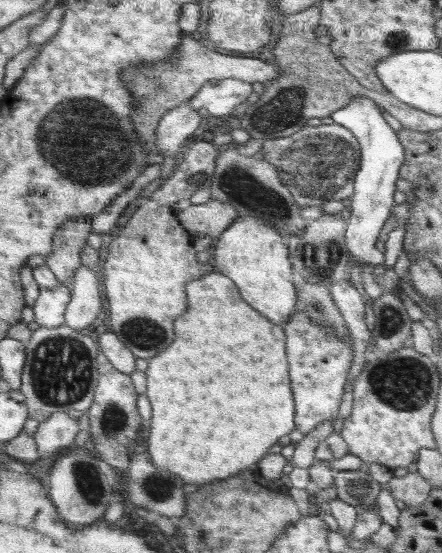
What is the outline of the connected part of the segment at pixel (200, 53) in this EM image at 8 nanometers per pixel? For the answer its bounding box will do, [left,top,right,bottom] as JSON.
[124,33,280,165]

